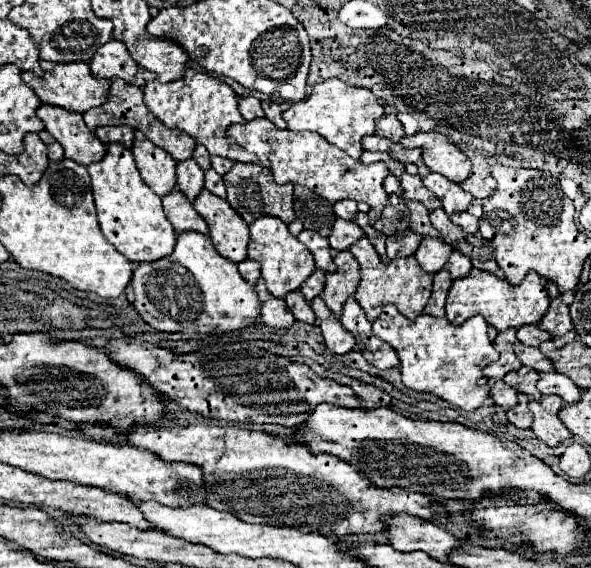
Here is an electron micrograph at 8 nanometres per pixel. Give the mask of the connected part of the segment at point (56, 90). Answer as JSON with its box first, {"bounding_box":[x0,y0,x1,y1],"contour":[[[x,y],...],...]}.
{"bounding_box":[22,61,110,113],"contour":[[[40,61],[40,67],[44,71],[42,77],[36,77],[34,73],[24,73],[22,71],[22,79],[32,87],[32,91],[40,97],[42,103],[50,103],[50,105],[64,107],[68,111],[84,113],[84,111],[88,111],[92,107],[98,107],[106,101],[110,81],[96,79],[90,73],[88,63],[48,63],[48,61]]]}

